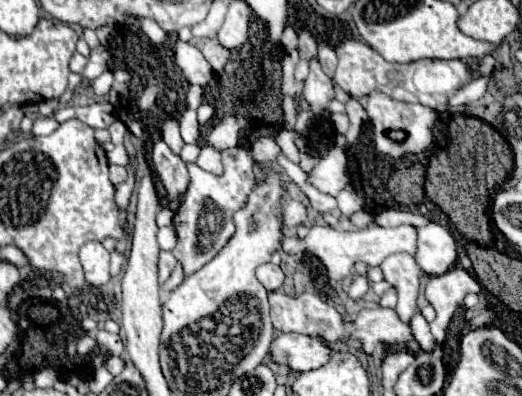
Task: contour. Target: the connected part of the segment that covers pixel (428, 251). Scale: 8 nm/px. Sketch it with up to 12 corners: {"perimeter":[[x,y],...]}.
{"perimeter":[[438,222],[418,226],[416,264],[430,276],[456,262],[456,242]]}

